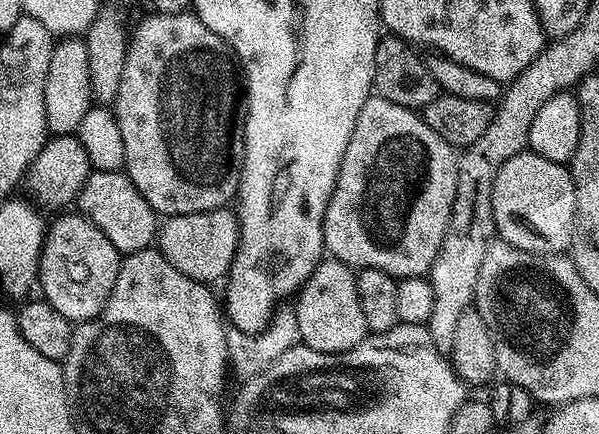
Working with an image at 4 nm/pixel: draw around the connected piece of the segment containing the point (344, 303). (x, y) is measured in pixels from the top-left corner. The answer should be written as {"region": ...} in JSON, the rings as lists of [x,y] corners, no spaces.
{"region":[[[333,258],[322,259],[298,289],[297,300],[298,304],[295,303],[293,309],[299,322],[301,343],[307,348],[336,354],[352,350],[366,339],[368,329],[356,294],[356,272],[349,264]]]}

